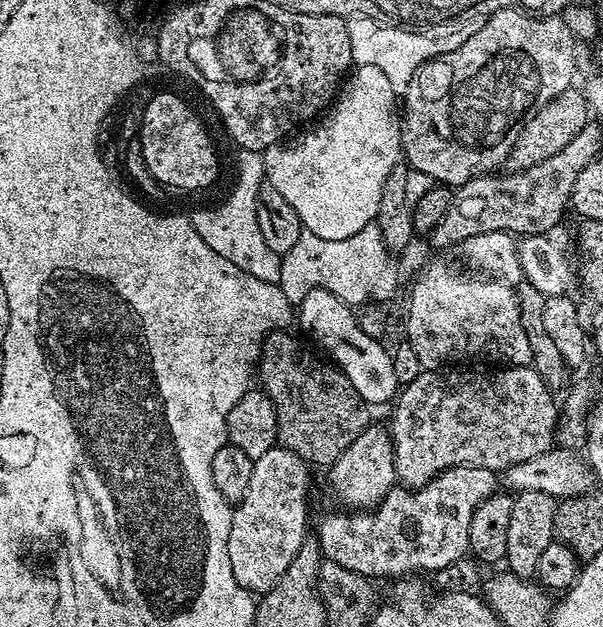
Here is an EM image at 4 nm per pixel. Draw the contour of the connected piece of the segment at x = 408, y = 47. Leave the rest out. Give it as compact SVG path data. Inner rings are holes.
M358 16L348 20L348 33L350 34L350 50L353 61L357 65L378 66L386 78L390 78L390 86L398 94L408 91L408 83L414 78L414 74L435 56L443 52L456 50L471 35L476 34L483 24L483 19L472 19L461 24L458 28L445 34L421 34L410 32L406 28L394 28L390 24L381 24L379 20L368 20L364 16Z

